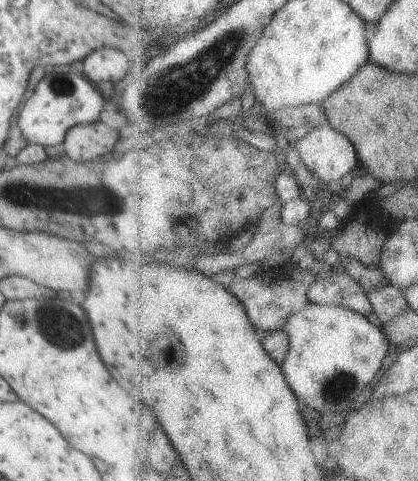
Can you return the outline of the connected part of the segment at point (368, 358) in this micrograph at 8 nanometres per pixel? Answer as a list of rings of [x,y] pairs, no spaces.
[[[310,302],[300,313],[291,317],[285,329],[290,334],[291,350],[283,365],[284,373],[300,401],[320,413],[336,414],[358,406],[371,391],[370,385],[382,367],[386,367],[393,346],[387,332],[376,327],[363,313],[334,304]]]

